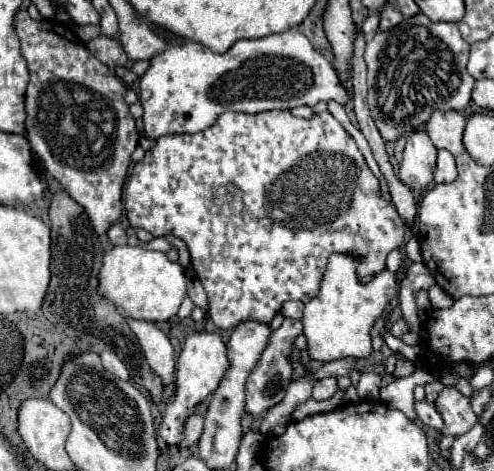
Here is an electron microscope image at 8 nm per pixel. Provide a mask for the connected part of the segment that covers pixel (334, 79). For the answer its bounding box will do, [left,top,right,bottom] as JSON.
[140,31,350,139]

